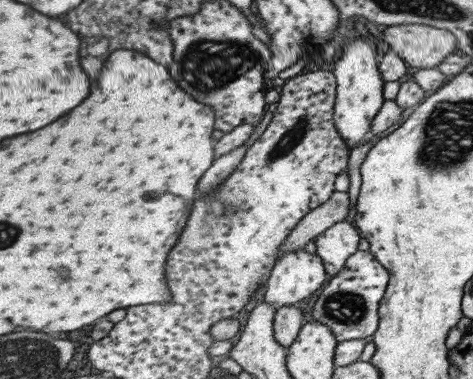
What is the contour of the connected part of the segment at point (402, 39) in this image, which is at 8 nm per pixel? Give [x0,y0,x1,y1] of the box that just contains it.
[384,24,457,69]

